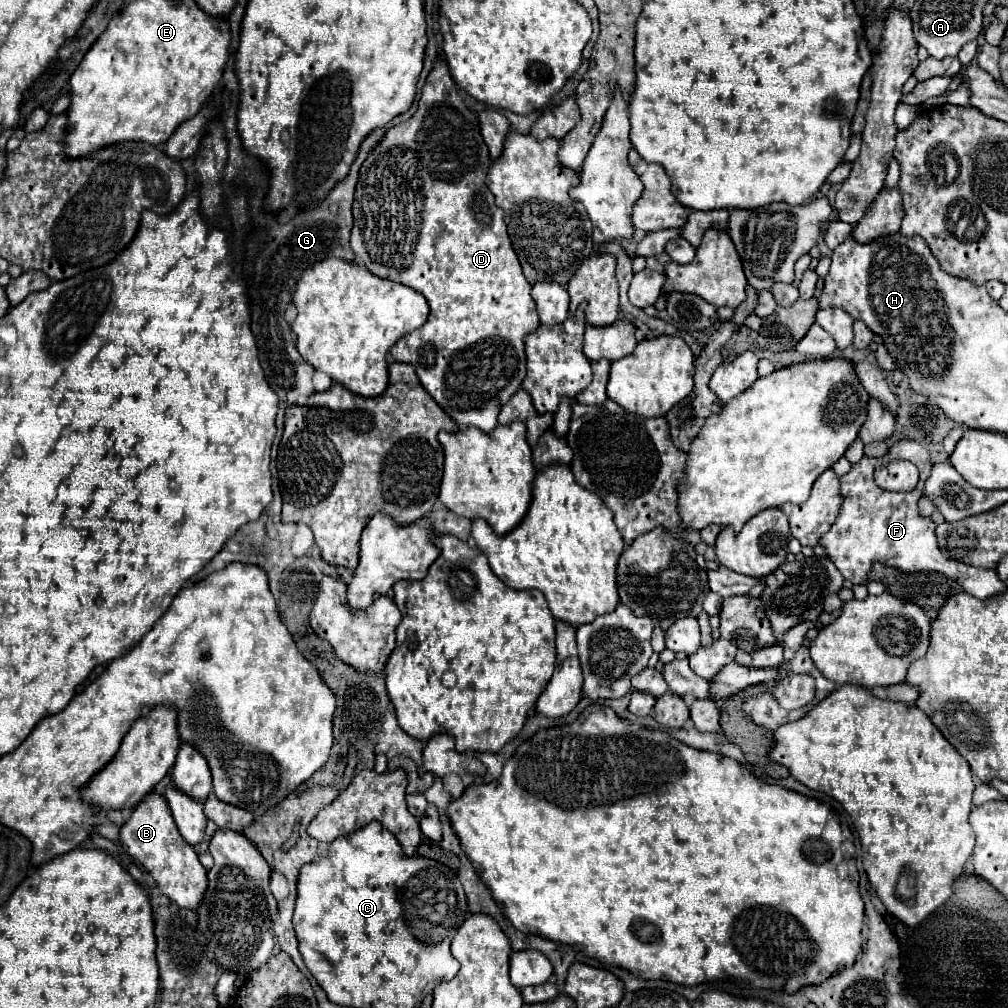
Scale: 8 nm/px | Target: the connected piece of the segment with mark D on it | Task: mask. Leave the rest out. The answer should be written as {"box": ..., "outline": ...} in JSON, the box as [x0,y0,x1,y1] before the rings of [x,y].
{"box":[350,57,540,433],"outline":[[[438,57],[422,89],[416,113],[408,121],[388,129],[386,137],[362,163],[352,205],[354,227],[350,233],[350,247],[356,261],[382,279],[416,289],[430,305],[426,323],[402,337],[390,349],[390,355],[400,363],[414,365],[422,387],[458,425],[474,425],[486,433],[498,427],[500,409],[522,387],[526,377],[524,335],[536,331],[540,325],[536,303],[530,295],[532,285],[522,275],[506,231],[504,213],[496,207],[494,195],[486,185],[490,163],[478,117],[458,93],[444,57]]]}

